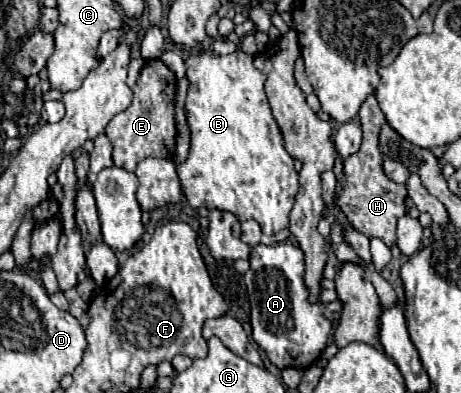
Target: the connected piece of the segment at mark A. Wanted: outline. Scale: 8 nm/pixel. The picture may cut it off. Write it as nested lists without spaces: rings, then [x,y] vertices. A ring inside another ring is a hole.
[[[291,242],[273,246],[257,244],[251,250],[251,268],[245,272],[245,284],[251,302],[253,340],[277,368],[307,370],[325,350],[331,322],[323,316],[323,304],[309,304],[309,290],[303,284],[303,250]]]

